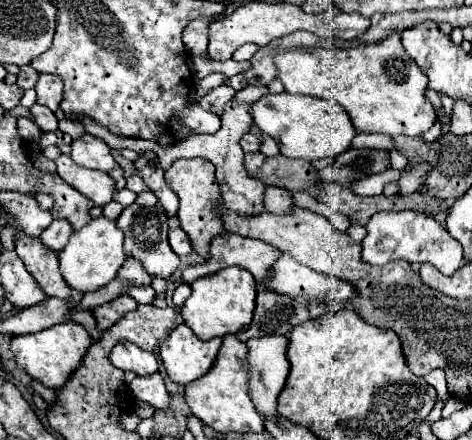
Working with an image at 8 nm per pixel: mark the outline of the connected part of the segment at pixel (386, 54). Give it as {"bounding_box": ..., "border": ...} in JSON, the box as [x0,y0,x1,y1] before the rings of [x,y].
{"bounding_box":[274,32,434,136],"border":[[[394,32],[382,42],[366,44],[366,46],[349,48],[294,48],[284,50],[276,54],[274,58],[278,68],[278,80],[284,84],[286,92],[290,94],[306,94],[306,96],[318,96],[326,100],[338,100],[342,108],[348,112],[352,124],[358,132],[382,132],[388,136],[404,134],[404,136],[420,136],[434,124],[434,106],[424,96],[424,88],[428,84],[428,78],[424,78],[424,70],[416,66],[416,62],[408,60],[408,54],[400,42],[400,34]]]}

